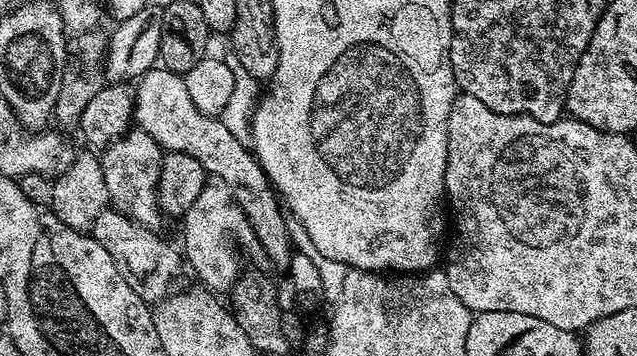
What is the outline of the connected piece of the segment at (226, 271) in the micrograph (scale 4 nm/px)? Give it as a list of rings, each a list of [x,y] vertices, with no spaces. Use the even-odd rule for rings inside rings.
[[[209,177],[208,183],[198,195],[198,200],[194,200],[194,204],[190,204],[190,208],[185,212],[182,225],[184,225],[182,254],[187,265],[192,265],[193,272],[200,277],[199,285],[217,295],[227,295],[242,268],[236,245],[255,251],[257,244],[254,232],[225,180]]]

